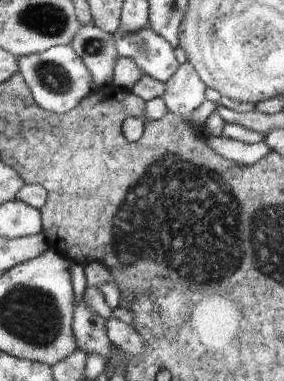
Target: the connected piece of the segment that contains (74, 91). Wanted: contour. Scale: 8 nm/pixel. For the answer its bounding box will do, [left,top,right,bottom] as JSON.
[17,46,98,115]

